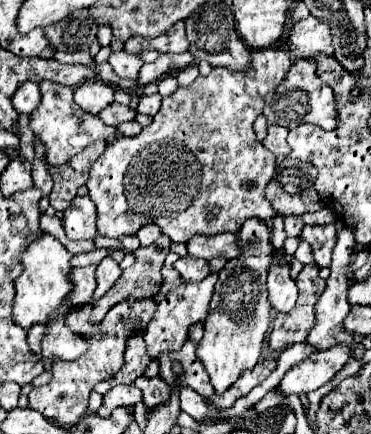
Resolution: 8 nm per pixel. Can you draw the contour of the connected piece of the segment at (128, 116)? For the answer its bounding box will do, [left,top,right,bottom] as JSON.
[97,102,135,126]

